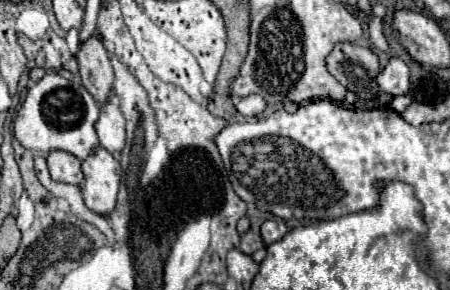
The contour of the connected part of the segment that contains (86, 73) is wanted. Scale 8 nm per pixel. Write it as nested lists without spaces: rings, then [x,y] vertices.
[[[92,37],[80,47],[80,53],[76,55],[76,59],[78,59],[82,83],[88,89],[88,93],[98,103],[106,103],[110,99],[112,85],[114,85],[114,69],[108,59],[108,51],[104,43]]]

